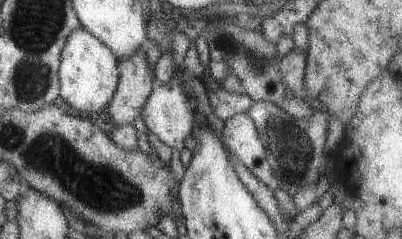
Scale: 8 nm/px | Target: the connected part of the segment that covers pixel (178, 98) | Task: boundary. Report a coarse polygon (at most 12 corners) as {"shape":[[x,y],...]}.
{"shape":[[176,71],[154,87],[141,117],[147,130],[181,151],[194,108]]}

